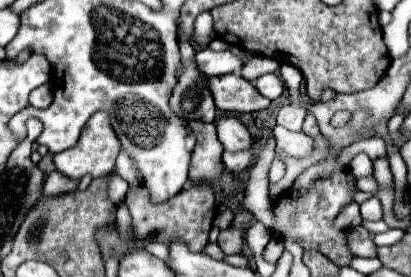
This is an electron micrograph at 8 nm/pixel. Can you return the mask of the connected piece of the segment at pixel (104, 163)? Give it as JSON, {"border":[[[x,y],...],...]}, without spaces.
{"border":[[[97,111],[85,123],[81,139],[77,141],[77,145],[67,149],[67,151],[55,153],[53,161],[55,161],[57,171],[61,171],[63,175],[67,175],[71,179],[81,179],[83,175],[91,175],[93,179],[97,179],[97,177],[105,177],[113,171],[119,151],[121,151],[121,143],[119,143],[113,127],[109,123],[109,115],[105,111]]]}

